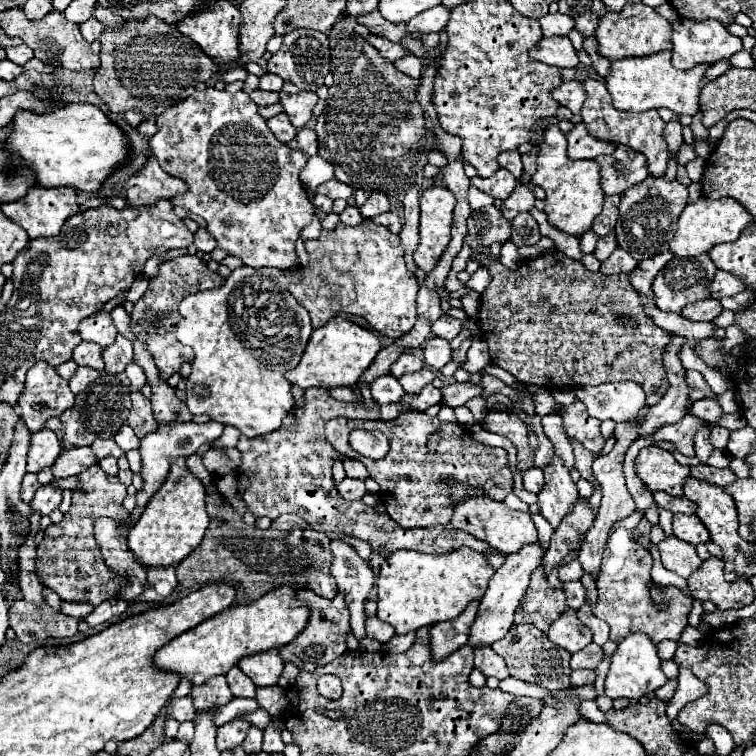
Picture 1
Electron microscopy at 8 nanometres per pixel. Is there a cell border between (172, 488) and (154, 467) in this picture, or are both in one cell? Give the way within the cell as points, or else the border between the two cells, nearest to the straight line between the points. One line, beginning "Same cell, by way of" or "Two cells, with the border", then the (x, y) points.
Two cells, with the border (134, 523), (140, 519), (145, 505), (147, 505), (152, 496), (166, 481), (170, 471), (170, 464), (179, 457), (187, 459)

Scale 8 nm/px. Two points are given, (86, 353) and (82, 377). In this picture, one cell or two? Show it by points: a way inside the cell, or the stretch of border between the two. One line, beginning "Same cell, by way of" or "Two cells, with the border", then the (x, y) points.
Two cells, with the border (78, 366), (93, 368), (94, 370), (99, 370), (102, 373)

